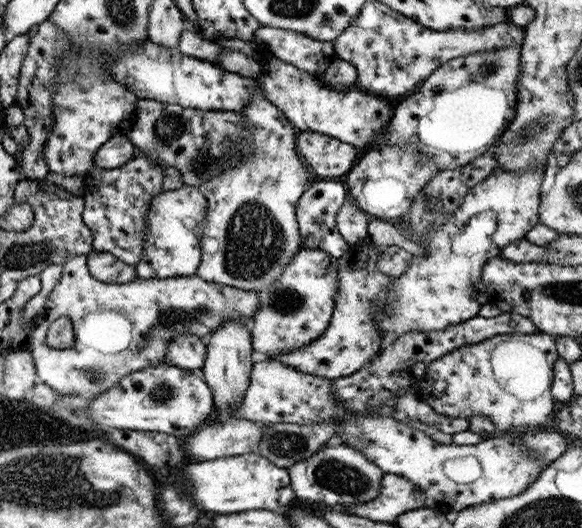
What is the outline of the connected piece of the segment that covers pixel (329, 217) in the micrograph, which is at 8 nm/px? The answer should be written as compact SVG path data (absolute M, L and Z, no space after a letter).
M326 179L313 181L306 189L296 208L301 246L322 249L337 260L349 249L350 244L338 233L335 216L340 211L349 192L342 179Z

